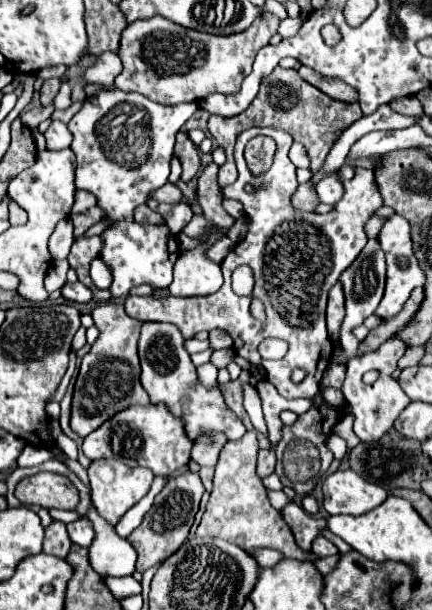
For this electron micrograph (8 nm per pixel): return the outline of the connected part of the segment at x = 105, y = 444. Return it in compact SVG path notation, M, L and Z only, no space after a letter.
M163 405L129 407L119 415L113 415L99 429L83 439L83 453L95 459L117 459L129 467L147 467L155 475L171 475L191 459L191 441L185 435L181 419L173 417Z

